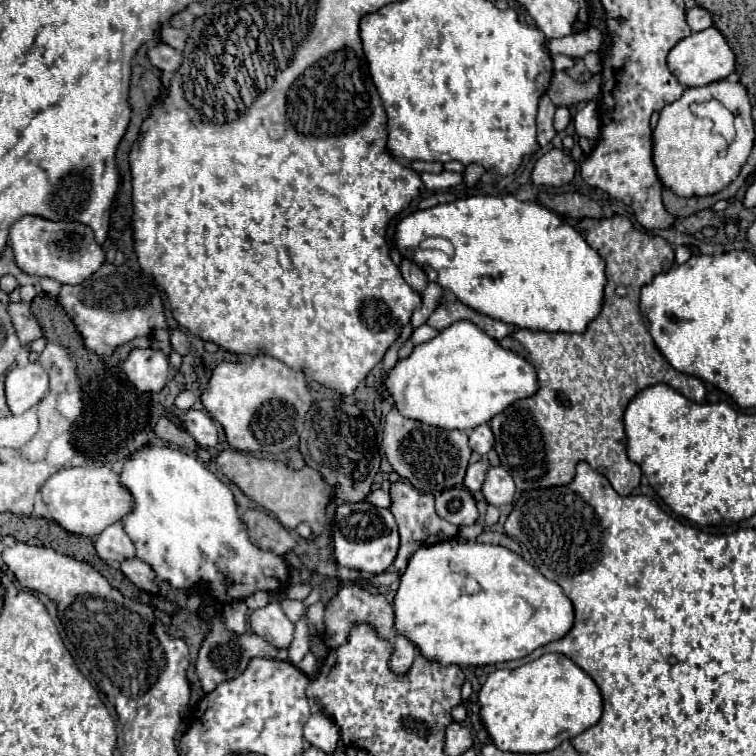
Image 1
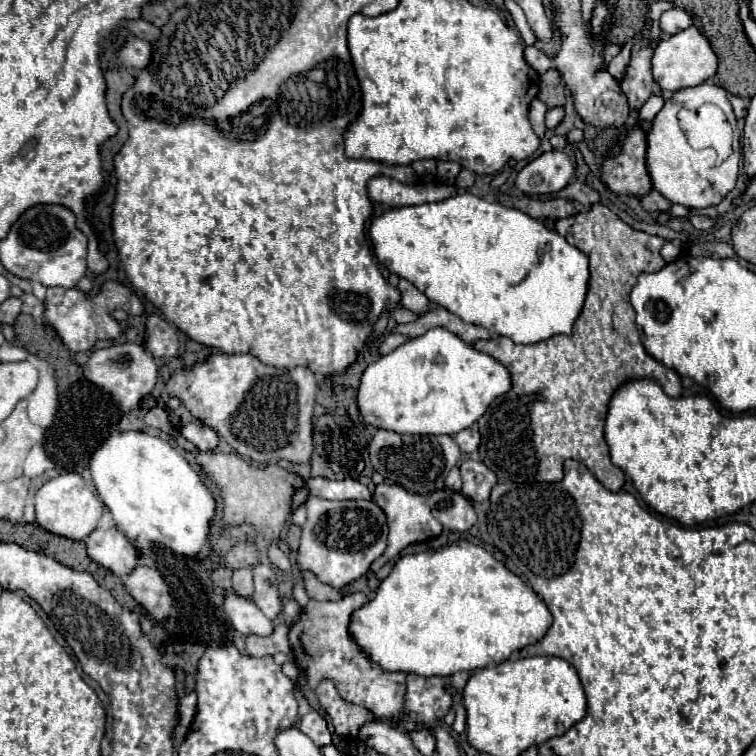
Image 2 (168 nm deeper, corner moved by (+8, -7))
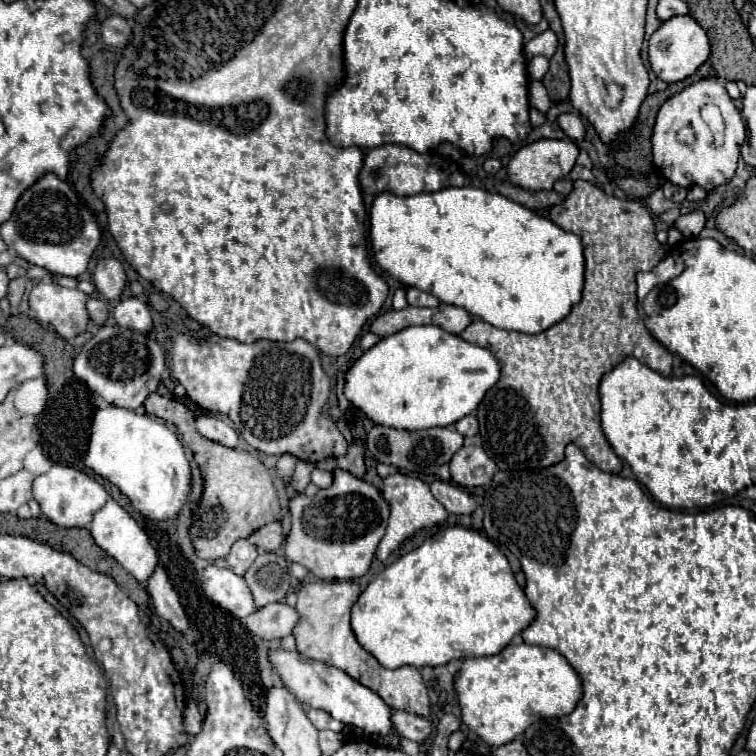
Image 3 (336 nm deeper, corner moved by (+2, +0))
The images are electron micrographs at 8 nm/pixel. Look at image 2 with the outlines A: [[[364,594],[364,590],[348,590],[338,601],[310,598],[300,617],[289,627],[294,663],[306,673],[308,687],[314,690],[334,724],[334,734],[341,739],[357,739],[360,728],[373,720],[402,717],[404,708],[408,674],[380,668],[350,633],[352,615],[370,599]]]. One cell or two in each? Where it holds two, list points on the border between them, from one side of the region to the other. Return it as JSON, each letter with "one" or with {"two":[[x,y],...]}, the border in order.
{"A":{"two":[[314,689],[324,678],[329,678],[343,699],[364,705],[377,718]]}}

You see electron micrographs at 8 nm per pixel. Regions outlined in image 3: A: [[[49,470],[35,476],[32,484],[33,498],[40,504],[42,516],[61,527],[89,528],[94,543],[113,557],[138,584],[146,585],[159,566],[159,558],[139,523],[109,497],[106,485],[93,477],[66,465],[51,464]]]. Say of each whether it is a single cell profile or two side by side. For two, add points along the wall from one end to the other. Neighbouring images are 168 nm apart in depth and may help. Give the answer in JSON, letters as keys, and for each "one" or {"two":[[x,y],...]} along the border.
{"A":{"two":[[109,497],[93,515],[89,527]]}}

